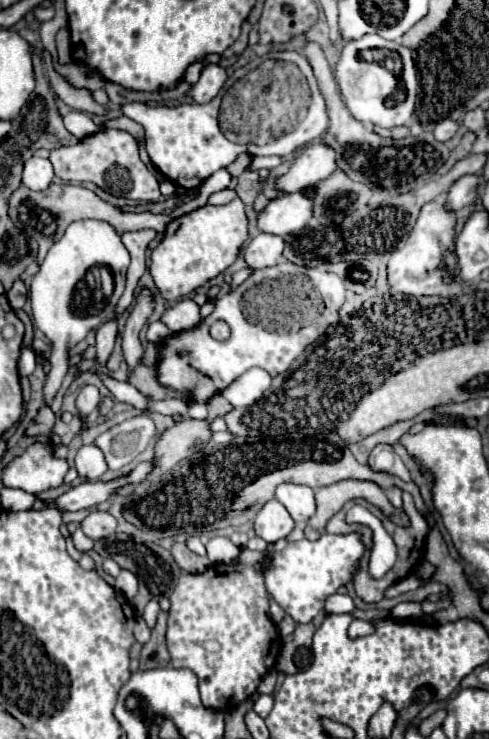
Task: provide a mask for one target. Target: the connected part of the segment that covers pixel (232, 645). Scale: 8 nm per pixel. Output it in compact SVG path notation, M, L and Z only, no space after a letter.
M267 545L265 551L251 551L245 547L231 565L211 565L203 573L183 573L169 597L171 609L167 621L167 647L171 653L171 665L187 667L199 677L199 691L205 707L219 711L233 709L249 699L257 691L259 681L275 667L281 637L269 617L269 595L261 581L261 571L257 569L271 557L271 553L273 545Z

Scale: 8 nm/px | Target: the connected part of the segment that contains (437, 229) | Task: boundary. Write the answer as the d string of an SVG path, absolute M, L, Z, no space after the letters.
M433 201L421 209L415 229L407 243L389 259L389 283L395 291L407 295L447 295L449 285L441 283L445 273L457 273L457 259L453 257L453 225L455 213L447 213L441 203Z

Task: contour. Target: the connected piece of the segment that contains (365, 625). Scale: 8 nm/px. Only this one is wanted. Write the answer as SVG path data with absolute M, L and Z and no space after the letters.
M354 619L348 628L348 636L351 639L356 639L361 636L366 636L375 631L375 628L368 621Z

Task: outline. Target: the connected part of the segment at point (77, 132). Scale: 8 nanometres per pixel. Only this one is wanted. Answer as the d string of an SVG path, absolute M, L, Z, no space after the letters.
M71 111L71 113L67 113L63 119L65 119L65 127L67 127L75 137L79 137L79 139L85 139L85 137L93 135L93 133L99 129L99 127L91 121L89 115L79 113L79 111Z

